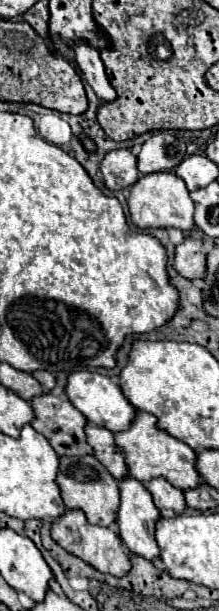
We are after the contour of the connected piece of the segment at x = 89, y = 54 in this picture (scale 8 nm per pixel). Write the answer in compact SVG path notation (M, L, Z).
M79 41L77 47L75 47L75 57L77 57L77 65L79 65L83 77L93 87L99 101L103 101L103 103L115 101L117 93L115 93L115 89L111 87L111 83L107 79L105 65L99 57L99 51L93 49L91 45L87 45L85 41Z

